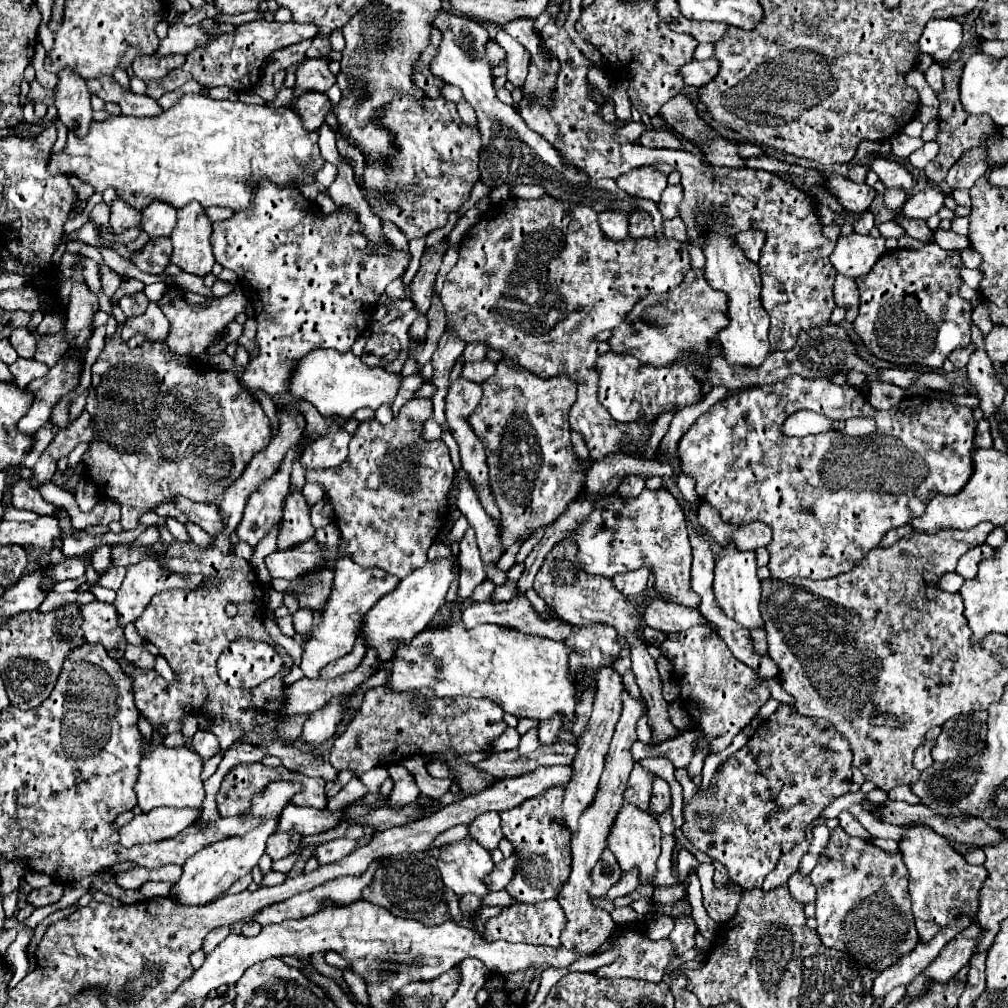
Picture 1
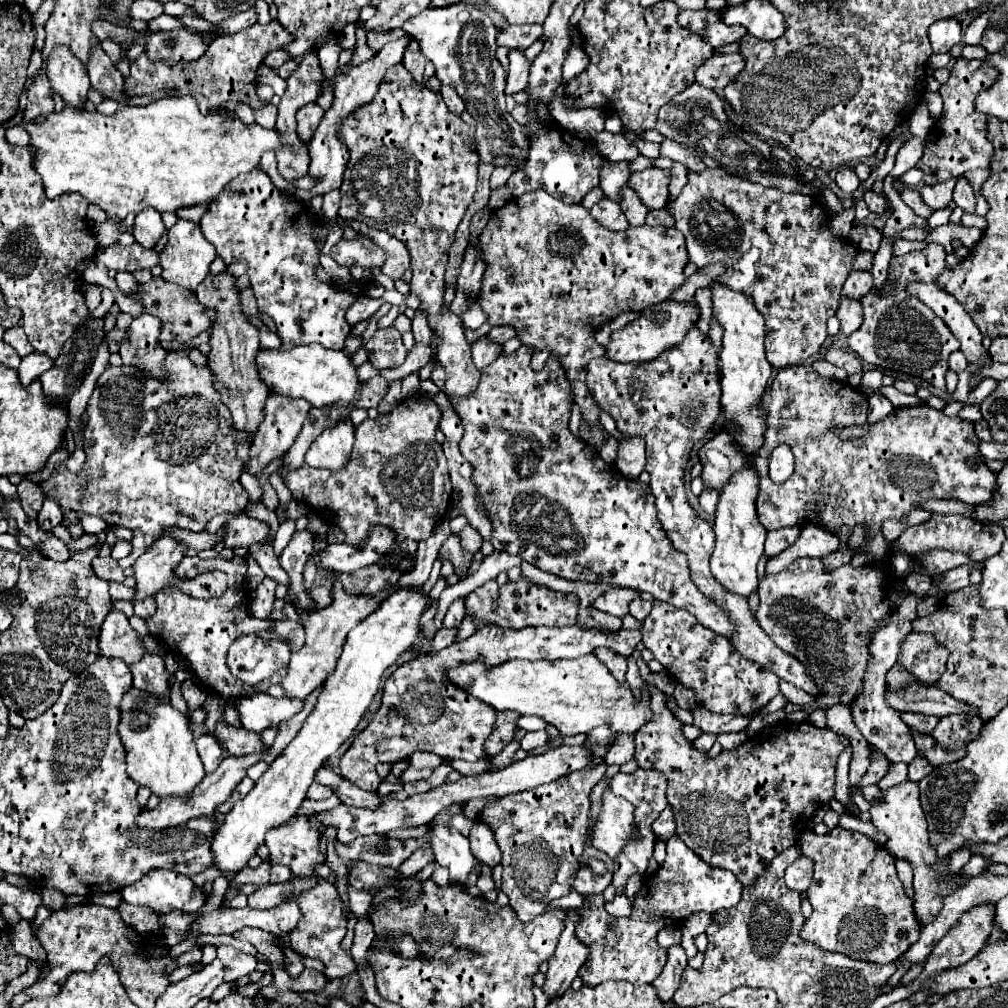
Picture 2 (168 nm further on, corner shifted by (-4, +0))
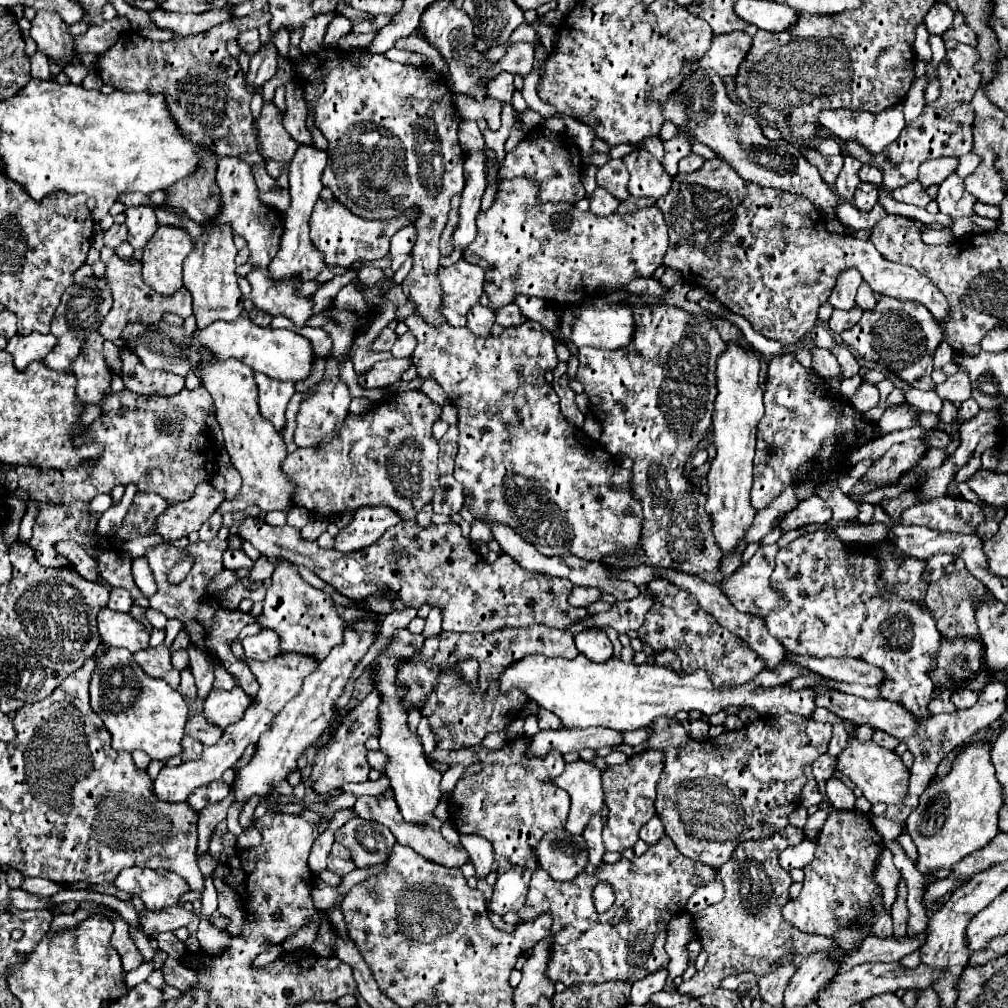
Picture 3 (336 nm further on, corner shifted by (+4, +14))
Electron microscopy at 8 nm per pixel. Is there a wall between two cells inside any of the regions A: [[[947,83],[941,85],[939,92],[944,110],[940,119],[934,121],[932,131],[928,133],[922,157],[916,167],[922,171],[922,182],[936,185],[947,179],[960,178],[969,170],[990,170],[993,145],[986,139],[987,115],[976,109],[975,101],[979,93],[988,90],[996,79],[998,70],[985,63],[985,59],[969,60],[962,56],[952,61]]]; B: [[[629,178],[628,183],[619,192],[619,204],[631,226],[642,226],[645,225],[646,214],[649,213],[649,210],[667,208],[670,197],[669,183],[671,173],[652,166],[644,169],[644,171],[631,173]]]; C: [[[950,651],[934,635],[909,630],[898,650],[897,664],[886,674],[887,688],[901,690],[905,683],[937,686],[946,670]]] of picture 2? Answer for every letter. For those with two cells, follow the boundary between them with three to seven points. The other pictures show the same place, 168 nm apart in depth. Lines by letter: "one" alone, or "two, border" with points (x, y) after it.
A: one
B: two, border (627, 184), (637, 193), (640, 201), (649, 209)
C: two, border (897, 664), (907, 672), (917, 682)

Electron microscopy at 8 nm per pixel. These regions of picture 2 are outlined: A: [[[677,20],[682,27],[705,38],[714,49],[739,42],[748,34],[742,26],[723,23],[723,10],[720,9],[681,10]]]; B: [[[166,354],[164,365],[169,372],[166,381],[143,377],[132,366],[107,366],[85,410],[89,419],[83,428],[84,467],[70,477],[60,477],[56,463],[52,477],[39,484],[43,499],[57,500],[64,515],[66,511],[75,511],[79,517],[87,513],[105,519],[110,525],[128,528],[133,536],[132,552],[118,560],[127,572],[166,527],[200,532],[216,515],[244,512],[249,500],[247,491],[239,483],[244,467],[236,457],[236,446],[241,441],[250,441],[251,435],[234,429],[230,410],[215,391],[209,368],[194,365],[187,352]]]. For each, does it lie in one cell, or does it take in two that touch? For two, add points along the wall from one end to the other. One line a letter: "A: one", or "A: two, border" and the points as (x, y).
A: one
B: one

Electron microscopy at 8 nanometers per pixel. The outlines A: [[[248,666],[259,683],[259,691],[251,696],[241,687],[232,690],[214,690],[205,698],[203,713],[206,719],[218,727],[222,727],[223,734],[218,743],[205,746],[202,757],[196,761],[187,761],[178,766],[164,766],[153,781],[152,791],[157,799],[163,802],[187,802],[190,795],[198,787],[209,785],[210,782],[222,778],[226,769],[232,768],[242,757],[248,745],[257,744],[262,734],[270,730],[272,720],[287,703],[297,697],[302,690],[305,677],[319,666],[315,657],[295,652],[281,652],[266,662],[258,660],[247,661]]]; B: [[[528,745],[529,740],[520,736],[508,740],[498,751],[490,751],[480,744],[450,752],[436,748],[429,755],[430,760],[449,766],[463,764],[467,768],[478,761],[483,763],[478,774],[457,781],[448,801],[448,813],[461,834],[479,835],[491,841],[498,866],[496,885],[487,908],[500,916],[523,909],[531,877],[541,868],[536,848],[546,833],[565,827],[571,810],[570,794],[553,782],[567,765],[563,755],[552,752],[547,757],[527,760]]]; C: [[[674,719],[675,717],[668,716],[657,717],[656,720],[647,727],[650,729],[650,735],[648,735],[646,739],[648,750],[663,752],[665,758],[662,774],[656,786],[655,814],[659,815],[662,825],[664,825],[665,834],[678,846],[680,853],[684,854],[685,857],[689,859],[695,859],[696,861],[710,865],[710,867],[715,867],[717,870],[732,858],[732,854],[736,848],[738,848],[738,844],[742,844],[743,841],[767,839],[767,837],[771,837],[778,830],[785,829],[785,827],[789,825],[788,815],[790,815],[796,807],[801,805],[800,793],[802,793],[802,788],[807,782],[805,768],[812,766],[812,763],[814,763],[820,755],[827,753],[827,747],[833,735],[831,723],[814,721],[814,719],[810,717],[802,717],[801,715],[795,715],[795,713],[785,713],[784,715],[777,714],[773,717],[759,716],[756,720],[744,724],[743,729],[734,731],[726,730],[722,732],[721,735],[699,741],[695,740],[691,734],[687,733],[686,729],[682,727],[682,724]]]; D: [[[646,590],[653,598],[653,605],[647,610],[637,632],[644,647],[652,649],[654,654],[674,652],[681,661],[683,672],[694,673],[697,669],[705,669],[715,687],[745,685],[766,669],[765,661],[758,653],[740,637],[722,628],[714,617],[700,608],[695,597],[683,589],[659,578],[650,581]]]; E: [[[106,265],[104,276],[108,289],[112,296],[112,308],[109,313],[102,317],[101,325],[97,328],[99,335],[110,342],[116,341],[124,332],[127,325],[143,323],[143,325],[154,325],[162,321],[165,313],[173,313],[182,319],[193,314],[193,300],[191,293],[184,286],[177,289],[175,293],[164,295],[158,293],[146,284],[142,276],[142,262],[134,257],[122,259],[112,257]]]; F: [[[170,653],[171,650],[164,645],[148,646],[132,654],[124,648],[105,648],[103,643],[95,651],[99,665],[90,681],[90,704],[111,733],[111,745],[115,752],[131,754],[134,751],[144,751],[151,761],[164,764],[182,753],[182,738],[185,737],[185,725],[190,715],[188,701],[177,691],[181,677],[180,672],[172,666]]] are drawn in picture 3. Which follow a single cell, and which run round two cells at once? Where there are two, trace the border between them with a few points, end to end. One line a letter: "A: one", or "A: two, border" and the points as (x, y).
A: two, border (254, 696), (253, 703), (241, 718), (222, 729)
B: one
C: one
D: one
E: one
F: two, border (133, 654), (134, 662), (149, 676), (162, 678), (176, 689)

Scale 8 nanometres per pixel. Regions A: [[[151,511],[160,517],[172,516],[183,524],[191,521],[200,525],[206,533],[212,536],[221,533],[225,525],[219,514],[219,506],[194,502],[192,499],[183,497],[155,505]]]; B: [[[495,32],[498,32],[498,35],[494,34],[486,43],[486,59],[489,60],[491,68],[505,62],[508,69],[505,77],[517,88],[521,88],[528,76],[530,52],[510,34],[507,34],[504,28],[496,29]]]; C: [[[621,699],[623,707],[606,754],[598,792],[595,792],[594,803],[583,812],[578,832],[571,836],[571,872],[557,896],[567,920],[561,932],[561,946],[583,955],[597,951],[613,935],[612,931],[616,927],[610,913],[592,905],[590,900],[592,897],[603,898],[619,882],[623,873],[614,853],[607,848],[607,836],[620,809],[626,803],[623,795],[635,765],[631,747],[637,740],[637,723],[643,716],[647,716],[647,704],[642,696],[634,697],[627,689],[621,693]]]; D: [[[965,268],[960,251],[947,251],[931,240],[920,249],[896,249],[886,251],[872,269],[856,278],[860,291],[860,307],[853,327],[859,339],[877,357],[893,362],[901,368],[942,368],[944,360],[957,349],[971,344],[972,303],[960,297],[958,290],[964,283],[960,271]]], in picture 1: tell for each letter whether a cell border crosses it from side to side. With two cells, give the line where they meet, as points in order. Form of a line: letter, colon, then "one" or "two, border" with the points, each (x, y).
A: two, border (171, 501), (179, 510), (189, 520)
B: two, border (493, 36), (494, 41), (505, 52), (505, 61)
C: two, border (607, 848), (601, 853), (590, 871), (588, 894), (591, 897)
D: one

